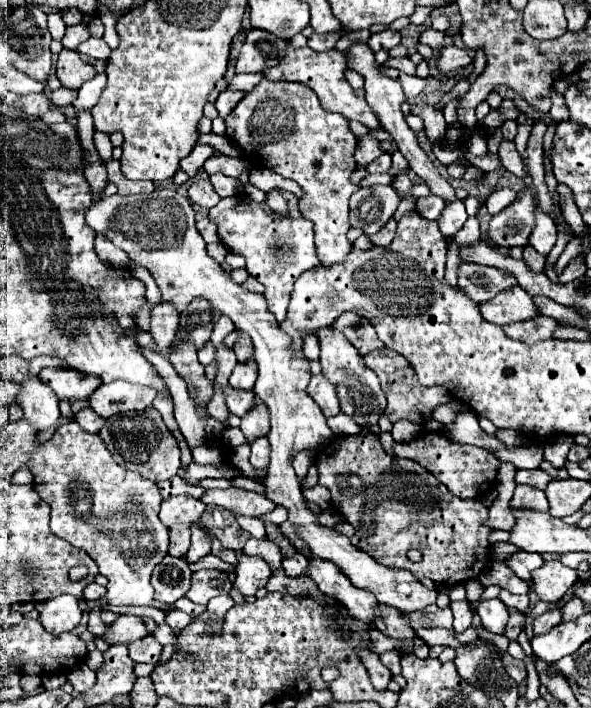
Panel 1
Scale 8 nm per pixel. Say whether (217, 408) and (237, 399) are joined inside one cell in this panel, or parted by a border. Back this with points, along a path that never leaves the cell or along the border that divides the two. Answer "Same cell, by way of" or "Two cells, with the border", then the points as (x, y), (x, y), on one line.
Two cells, with the border (221, 388), (223, 398), (225, 398), (226, 405), (228, 406), (228, 409), (230, 410), (231, 414)

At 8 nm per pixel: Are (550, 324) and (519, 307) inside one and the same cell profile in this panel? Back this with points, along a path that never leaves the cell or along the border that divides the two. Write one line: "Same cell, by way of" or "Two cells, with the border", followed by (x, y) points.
Two cells, with the border (502, 326), (510, 323), (515, 323), (518, 321), (525, 321), (526, 319), (536, 318), (536, 315), (539, 315), (540, 313)

